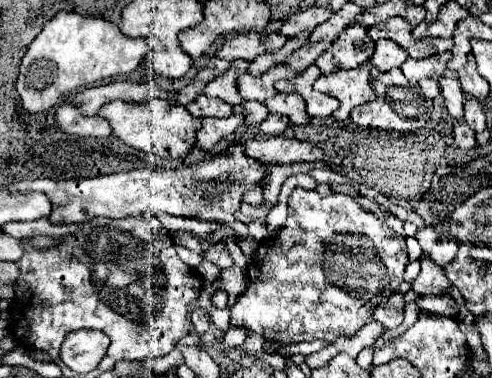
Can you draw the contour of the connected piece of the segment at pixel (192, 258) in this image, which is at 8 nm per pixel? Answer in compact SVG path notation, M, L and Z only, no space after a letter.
M176 245L176 251L178 251L180 259L182 259L186 265L194 267L194 269L202 263L202 255L198 255L198 253L194 253L194 251L190 251L190 249L186 249L186 247L182 247L182 245Z

